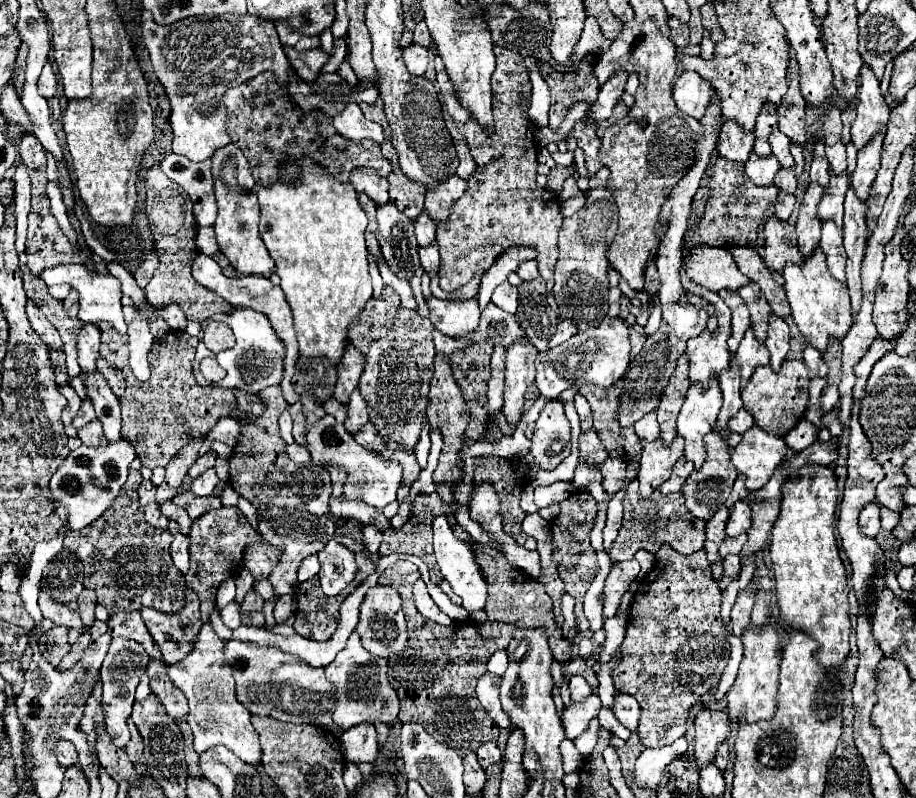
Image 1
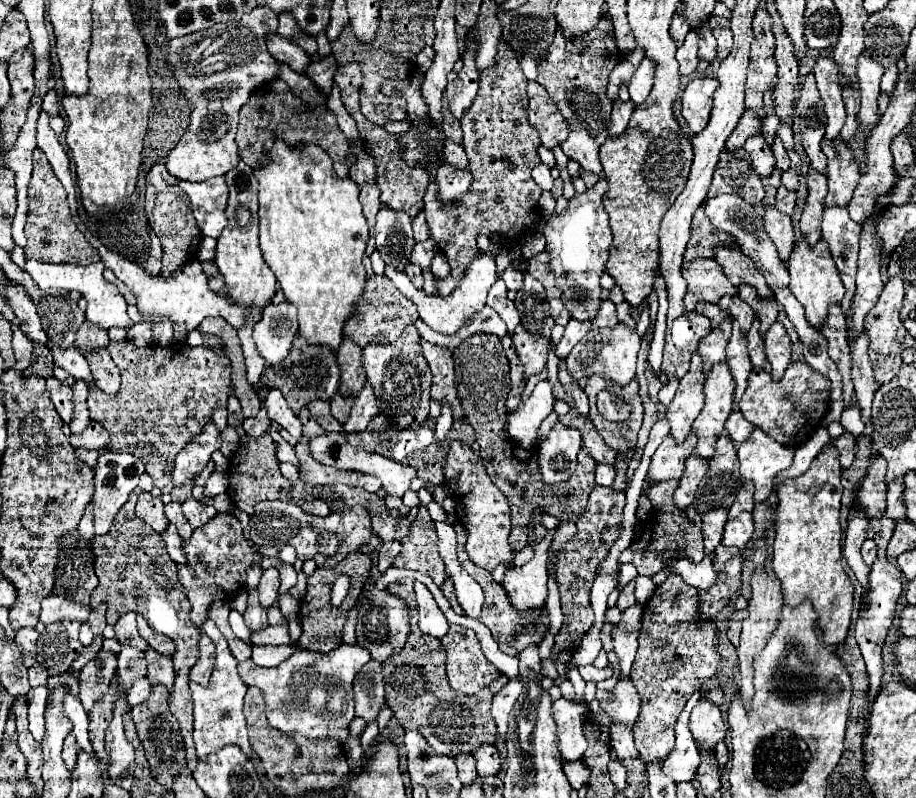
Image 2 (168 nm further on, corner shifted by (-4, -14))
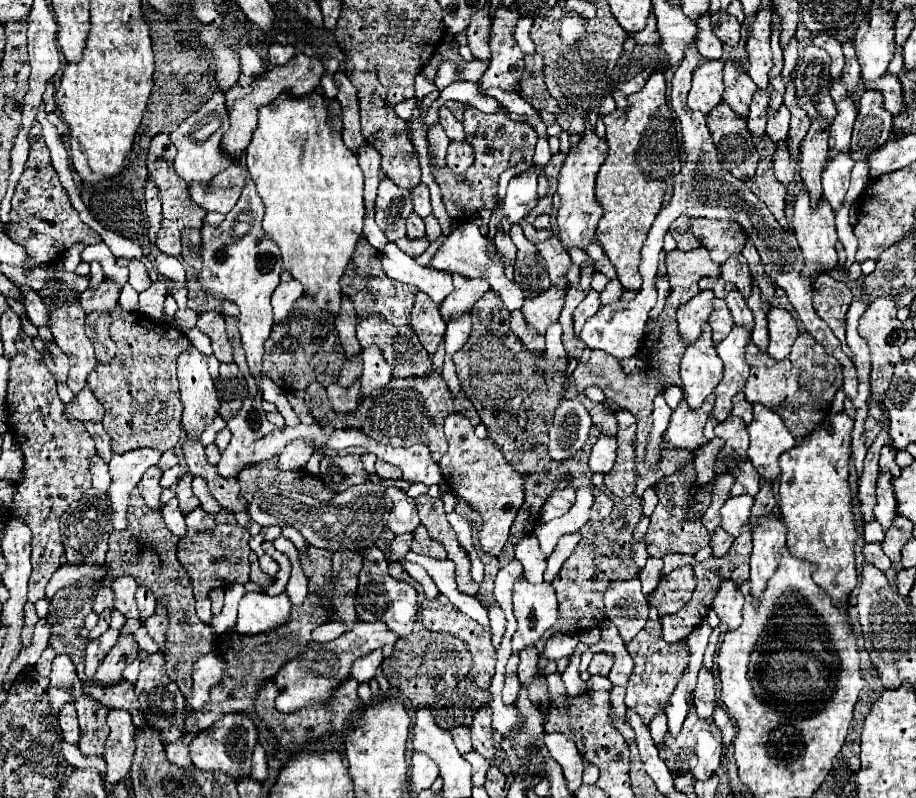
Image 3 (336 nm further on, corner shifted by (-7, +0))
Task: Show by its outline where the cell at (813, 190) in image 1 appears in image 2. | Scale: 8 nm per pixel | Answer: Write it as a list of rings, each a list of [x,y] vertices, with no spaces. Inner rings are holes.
[[[809,171],[807,175],[807,203],[801,213],[801,235],[813,247],[821,239],[821,215],[825,209],[825,177],[817,171]]]

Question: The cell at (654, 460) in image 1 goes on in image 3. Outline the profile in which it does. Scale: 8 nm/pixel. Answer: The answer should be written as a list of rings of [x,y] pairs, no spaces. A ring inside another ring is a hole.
[[[714,393],[708,395],[700,409],[688,409],[688,403],[682,399],[680,405],[676,407],[676,411],[672,413],[670,425],[664,433],[666,441],[672,443],[674,447],[696,451],[704,441],[702,431],[704,431],[704,425],[708,421],[708,415],[714,407],[714,399],[716,399]]]

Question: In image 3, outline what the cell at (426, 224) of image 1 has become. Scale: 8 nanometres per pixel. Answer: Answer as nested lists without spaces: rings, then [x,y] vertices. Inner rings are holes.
[[[424,183],[416,185],[416,189],[412,189],[412,203],[414,203],[414,211],[420,215],[420,217],[426,217],[432,213],[432,207],[430,207],[430,193],[428,193],[428,187]]]

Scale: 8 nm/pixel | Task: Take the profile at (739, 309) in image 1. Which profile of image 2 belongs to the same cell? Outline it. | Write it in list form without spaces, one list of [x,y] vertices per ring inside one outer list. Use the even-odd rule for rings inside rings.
[[[735,295],[735,297],[725,297],[725,299],[721,301],[721,307],[731,315],[731,319],[737,319],[737,323],[741,325],[743,335],[747,335],[747,331],[751,329],[753,319],[755,319],[753,309],[751,309],[747,303],[743,303],[737,295]]]

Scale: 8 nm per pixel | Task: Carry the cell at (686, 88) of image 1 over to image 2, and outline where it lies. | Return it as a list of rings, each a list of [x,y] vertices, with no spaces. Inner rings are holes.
[[[699,77],[693,79],[681,97],[681,105],[683,105],[683,117],[689,125],[689,131],[701,133],[709,121],[709,111],[713,105],[713,93],[719,87],[717,79],[711,77]]]

